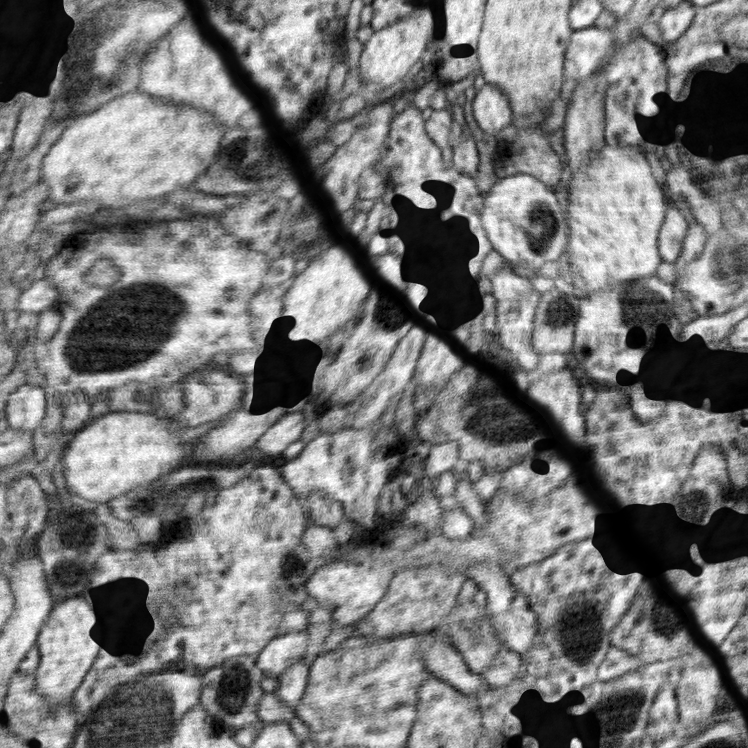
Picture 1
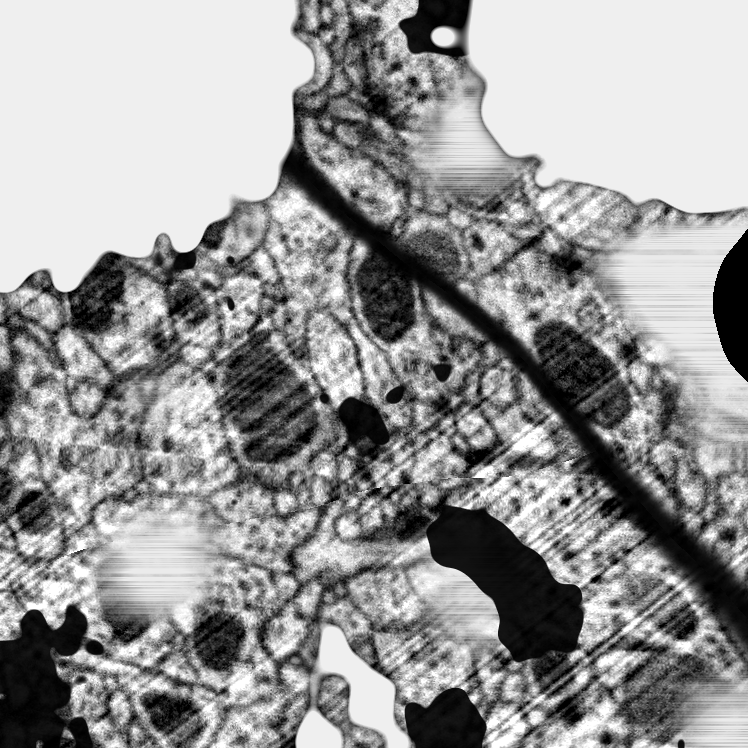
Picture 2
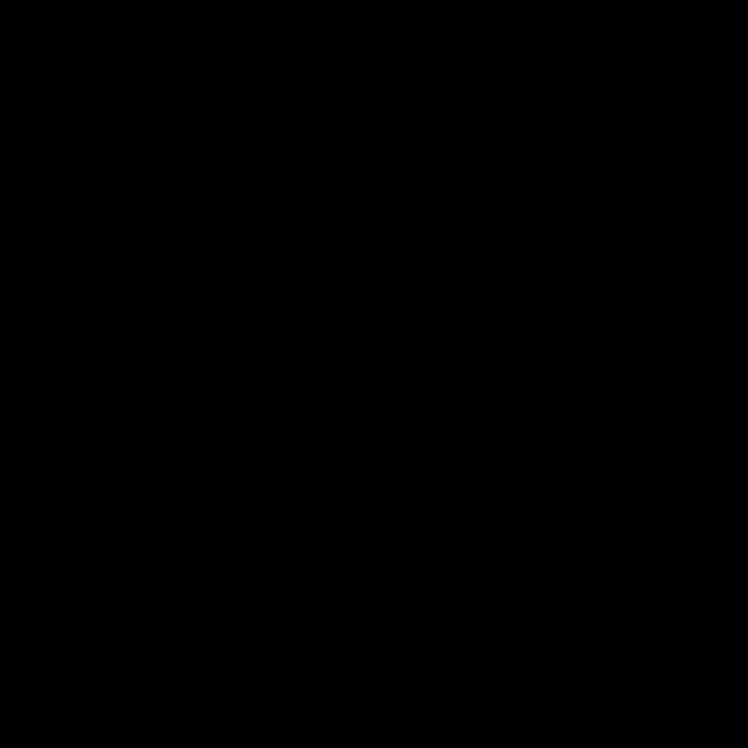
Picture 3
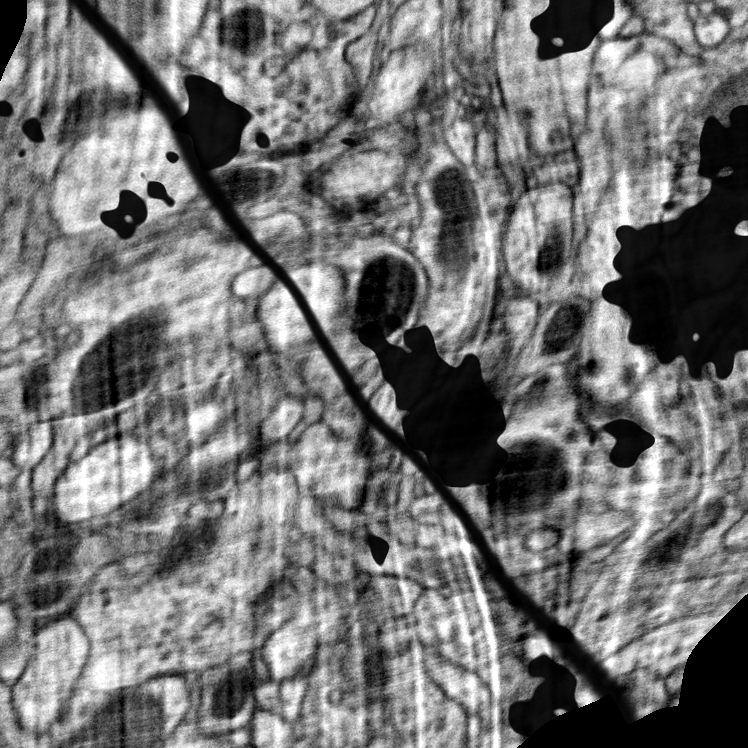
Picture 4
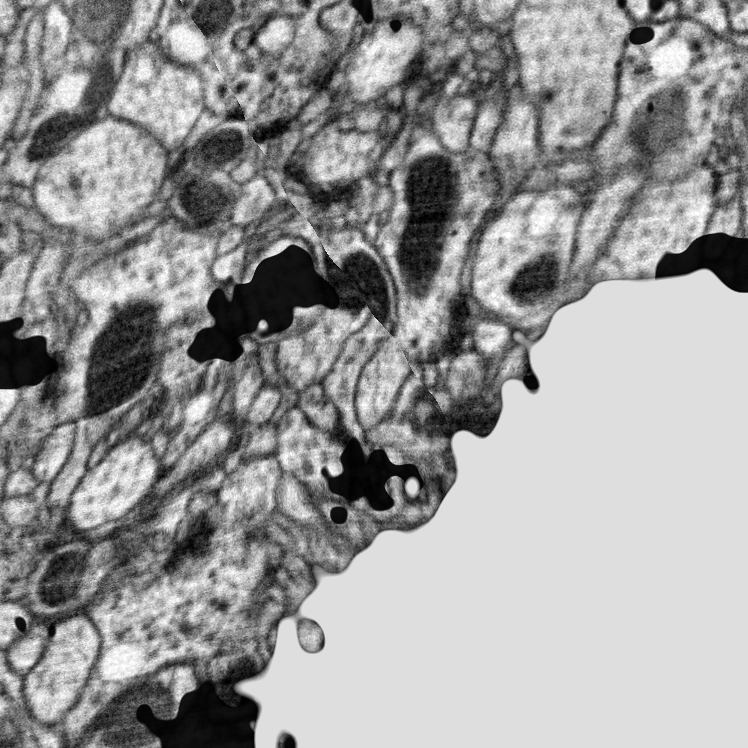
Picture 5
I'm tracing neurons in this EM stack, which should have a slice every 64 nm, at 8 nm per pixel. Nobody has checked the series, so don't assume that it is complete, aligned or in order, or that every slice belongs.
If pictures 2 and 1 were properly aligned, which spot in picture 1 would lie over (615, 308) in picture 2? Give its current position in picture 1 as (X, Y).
(76, 259)

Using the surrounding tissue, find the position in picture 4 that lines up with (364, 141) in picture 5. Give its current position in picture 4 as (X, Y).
(387, 159)

